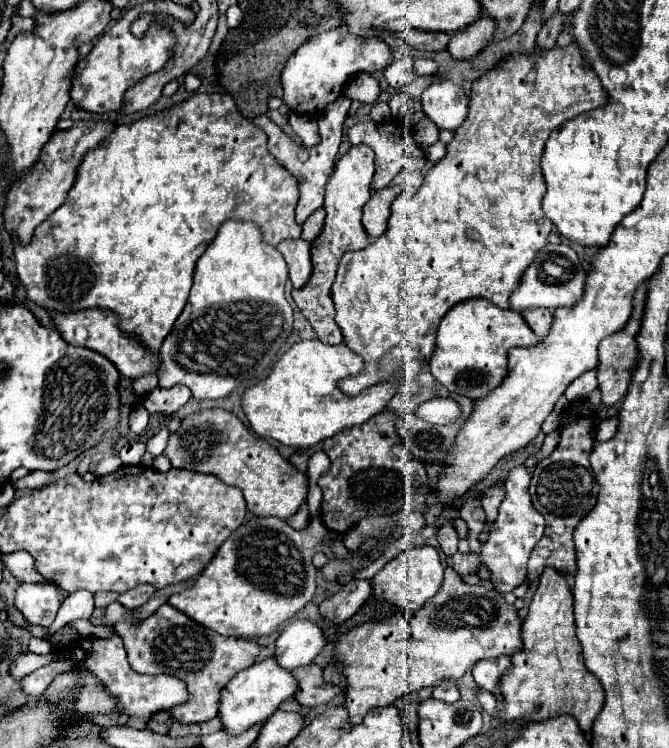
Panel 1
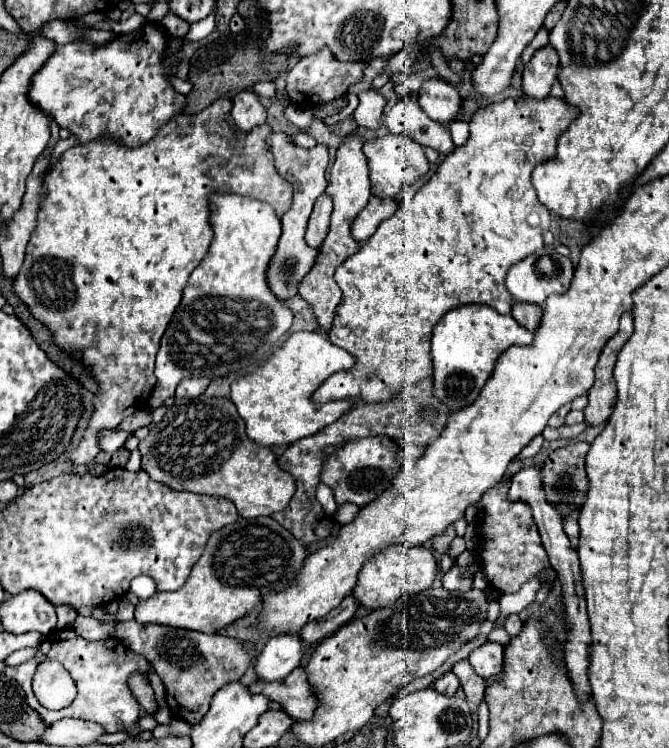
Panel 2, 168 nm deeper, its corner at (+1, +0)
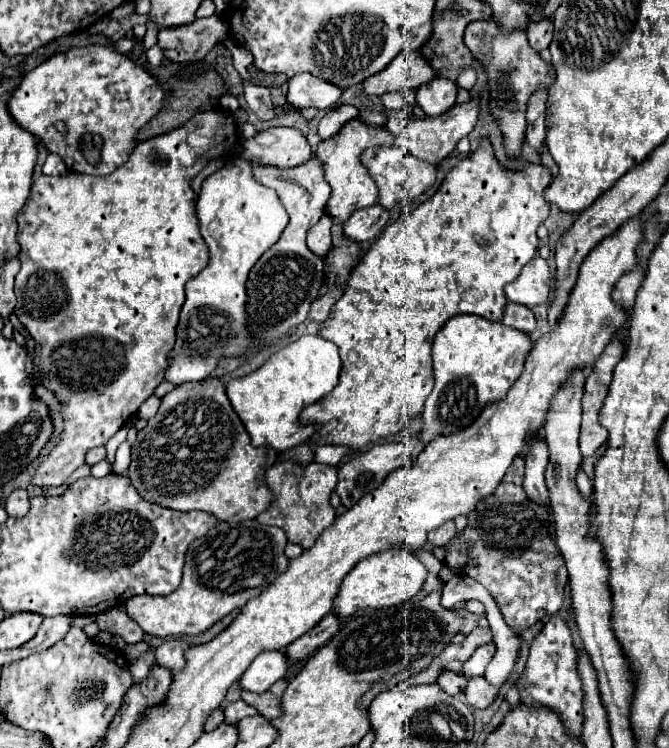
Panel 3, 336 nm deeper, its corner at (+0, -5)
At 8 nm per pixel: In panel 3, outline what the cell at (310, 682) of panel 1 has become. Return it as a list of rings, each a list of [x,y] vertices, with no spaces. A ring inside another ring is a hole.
[[[279,680],[275,686],[271,686],[271,690],[263,692],[263,694],[255,694],[255,692],[243,690],[243,692],[241,692],[241,698],[243,698],[247,704],[251,704],[253,708],[257,708],[257,712],[259,712],[261,716],[265,716],[267,720],[273,720],[273,718],[283,716],[281,698],[283,698],[285,688],[287,688],[287,680]]]

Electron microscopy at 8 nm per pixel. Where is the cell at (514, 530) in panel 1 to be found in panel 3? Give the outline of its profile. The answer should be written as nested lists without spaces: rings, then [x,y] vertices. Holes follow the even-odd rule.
[[[519,456],[509,466],[497,490],[471,512],[467,528],[451,540],[445,558],[451,566],[461,566],[461,572],[491,592],[507,626],[517,634],[525,632],[537,620],[555,614],[561,608],[567,586],[563,558],[549,538],[549,516],[543,506],[533,504],[525,496],[521,486],[523,474],[525,460]]]

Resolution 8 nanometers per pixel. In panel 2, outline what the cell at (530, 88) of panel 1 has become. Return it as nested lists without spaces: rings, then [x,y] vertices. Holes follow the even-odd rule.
[[[520,97],[518,101],[506,99],[484,107],[474,115],[468,143],[456,147],[440,163],[430,181],[420,187],[414,199],[400,202],[396,213],[378,225],[376,233],[362,243],[360,251],[336,269],[334,279],[342,289],[342,301],[336,309],[328,337],[334,345],[352,353],[356,363],[352,369],[326,379],[324,385],[312,393],[312,401],[326,403],[358,397],[364,403],[386,403],[408,385],[432,377],[430,337],[444,313],[470,303],[488,305],[502,315],[512,309],[512,297],[504,285],[506,273],[514,263],[544,245],[542,233],[550,225],[550,211],[540,205],[530,175],[538,163],[554,159],[560,135],[576,117],[576,107],[554,97],[542,101],[528,97]],[[530,213],[538,213],[542,227],[532,227],[528,223]]]

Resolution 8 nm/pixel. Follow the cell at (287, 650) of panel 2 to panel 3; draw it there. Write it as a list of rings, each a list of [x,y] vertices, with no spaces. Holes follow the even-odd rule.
[[[265,650],[241,676],[241,688],[249,692],[267,692],[287,672],[287,654],[281,650]]]

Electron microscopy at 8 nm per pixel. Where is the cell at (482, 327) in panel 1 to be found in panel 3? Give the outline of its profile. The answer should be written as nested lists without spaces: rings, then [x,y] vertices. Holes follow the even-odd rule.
[[[475,314],[451,318],[433,340],[435,388],[425,402],[421,442],[427,444],[441,434],[453,434],[469,426],[485,404],[501,400],[523,370],[523,358],[531,350],[529,334],[491,322]]]

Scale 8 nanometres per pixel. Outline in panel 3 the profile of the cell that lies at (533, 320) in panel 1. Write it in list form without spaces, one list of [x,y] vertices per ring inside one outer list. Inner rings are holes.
[[[509,302],[507,308],[505,308],[505,314],[503,314],[503,324],[507,326],[513,326],[517,330],[523,330],[523,332],[533,332],[537,328],[537,320],[535,320],[535,314],[531,308],[527,306],[519,306],[515,302]]]

